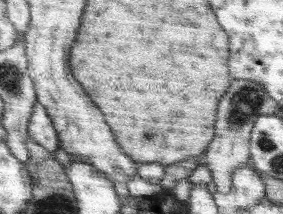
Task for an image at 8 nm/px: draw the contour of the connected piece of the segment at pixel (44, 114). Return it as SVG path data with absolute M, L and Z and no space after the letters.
M35 100L35 106L33 106L33 112L31 112L31 117L29 117L27 127L28 135L31 139L49 150L51 156L56 158L55 151L60 147L59 134L56 132L48 110L37 100Z

